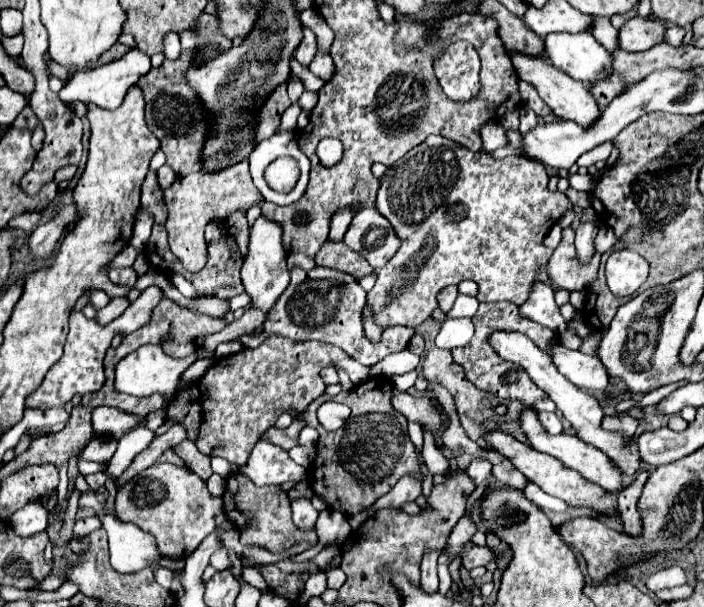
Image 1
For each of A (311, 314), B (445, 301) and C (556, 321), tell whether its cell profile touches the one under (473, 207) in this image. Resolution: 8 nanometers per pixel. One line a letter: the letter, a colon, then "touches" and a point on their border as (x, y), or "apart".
A: touches (400, 324)
B: touches (441, 290)
C: touches (533, 287)

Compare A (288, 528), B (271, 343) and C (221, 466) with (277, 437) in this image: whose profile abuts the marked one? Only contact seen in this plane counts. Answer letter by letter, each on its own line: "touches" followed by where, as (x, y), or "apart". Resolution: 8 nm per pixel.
A: apart
B: touches (267, 429)
C: apart

